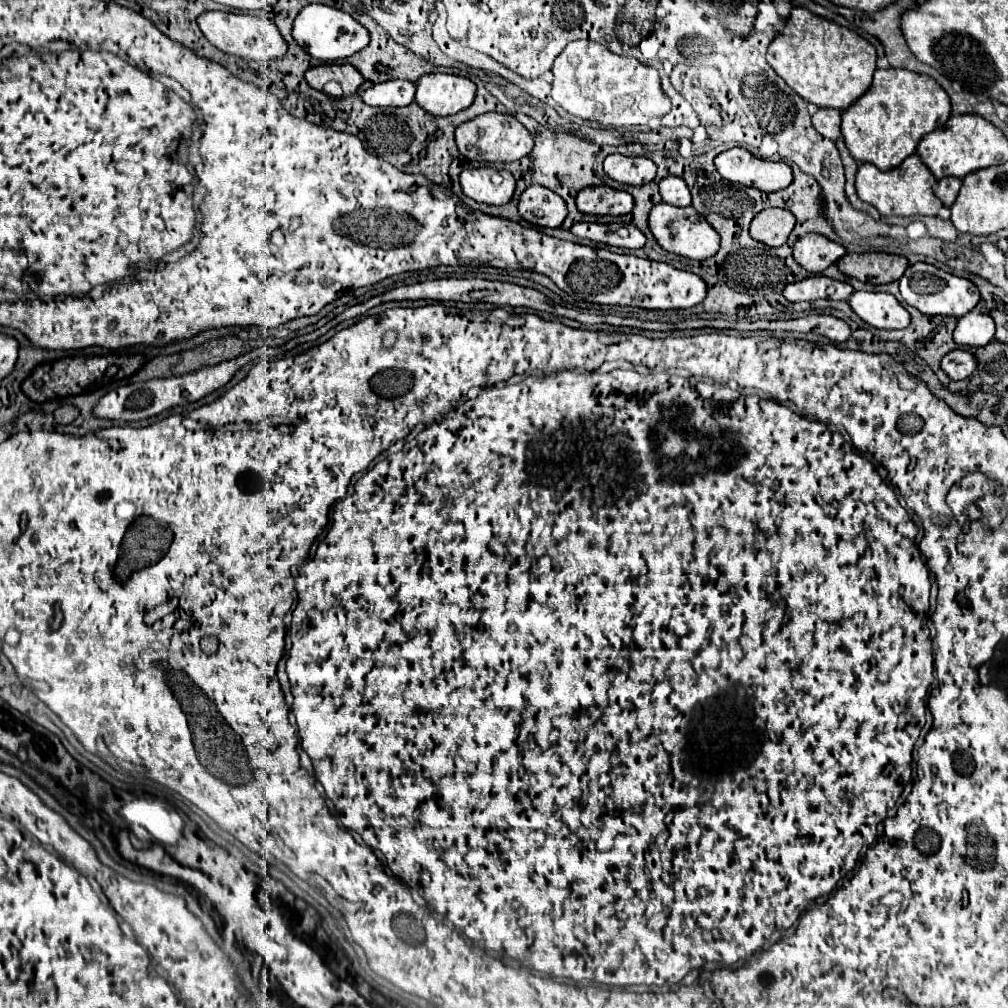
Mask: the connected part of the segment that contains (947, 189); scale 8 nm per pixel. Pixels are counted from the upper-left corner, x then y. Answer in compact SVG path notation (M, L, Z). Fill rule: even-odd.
M947 176L943 180L937 180L935 186L933 186L933 192L935 196L945 204L945 206L951 206L957 198L957 192L961 188L961 178L957 176Z

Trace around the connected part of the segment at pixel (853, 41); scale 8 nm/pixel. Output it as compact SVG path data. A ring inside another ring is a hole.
M799 6L791 10L785 30L767 50L767 62L791 90L819 108L839 110L845 110L867 92L877 68L875 60L875 48L865 38Z

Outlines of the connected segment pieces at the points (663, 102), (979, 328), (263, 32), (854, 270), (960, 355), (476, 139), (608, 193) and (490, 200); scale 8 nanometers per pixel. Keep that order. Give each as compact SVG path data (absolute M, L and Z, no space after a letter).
M575 40L563 48L563 52L555 58L553 64L553 100L569 114L579 116L589 122L597 122L603 128L613 126L635 126L647 124L651 118L661 118L671 110L669 96L661 88L659 72L651 66L641 64L637 58L613 54L607 46L591 42L591 40Z
M971 310L963 318L959 318L953 338L963 346L985 346L995 336L995 322L989 314L981 314Z
M207 12L197 18L197 24L205 38L225 54L249 60L279 60L287 54L287 42L283 40L279 28L273 20L263 16L249 14L225 14L225 12Z
M867 252L867 254L845 254L837 262L839 270L851 278L869 284L889 284L897 282L907 270L909 262L905 256L885 254L885 252Z
M951 350L941 360L941 368L951 380L965 380L977 370L977 358L965 350Z
M487 112L481 114L465 124L461 124L455 130L455 142L459 146L459 152L467 160L475 162L515 162L523 156L527 156L533 150L533 138L529 130L511 114L497 114L497 112Z
M589 186L577 194L577 208L595 216L623 216L633 210L633 196L609 186Z
M465 168L461 174L465 196L493 206L507 204L515 192L515 176L497 168Z

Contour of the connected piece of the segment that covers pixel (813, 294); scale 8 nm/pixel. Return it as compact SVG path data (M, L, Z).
M813 274L801 282L787 284L783 294L789 302L803 302L803 300L811 302L811 300L819 300L819 298L849 300L849 296L853 294L853 288L847 282L839 282L839 280L821 276L821 274Z

